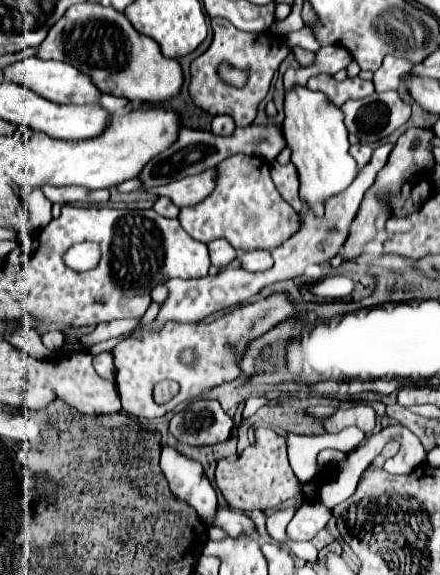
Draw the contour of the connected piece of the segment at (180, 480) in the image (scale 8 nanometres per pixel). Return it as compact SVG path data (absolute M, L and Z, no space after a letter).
M172 446L162 450L160 466L172 488L172 494L184 502L188 500L188 494L190 494L190 482L198 482L200 474L204 474L198 462L178 454Z

